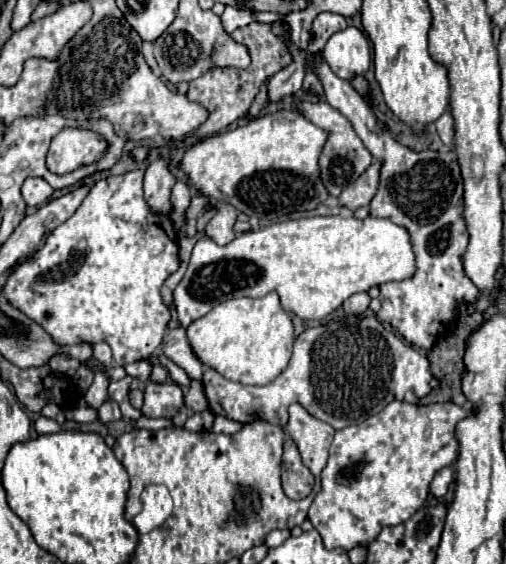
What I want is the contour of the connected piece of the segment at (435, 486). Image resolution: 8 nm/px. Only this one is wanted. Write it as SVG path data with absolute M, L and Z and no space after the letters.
M443 468L435 474L435 478L431 480L429 484L429 492L435 496L435 498L443 498L449 490L449 484L453 482L453 468Z

